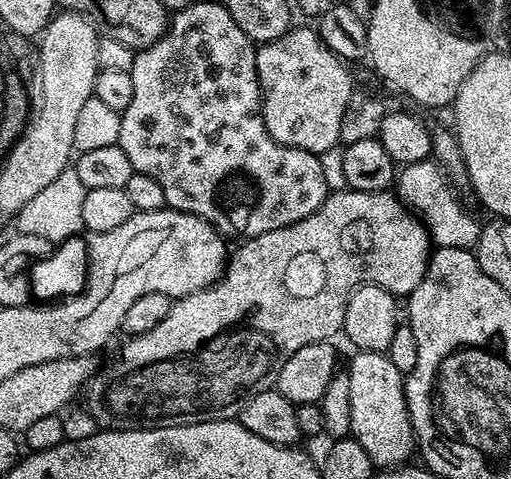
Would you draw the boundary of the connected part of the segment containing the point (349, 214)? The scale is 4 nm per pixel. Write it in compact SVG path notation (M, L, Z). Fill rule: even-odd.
M350 188L328 193L321 207L321 213L323 213L323 238L321 235L315 234L316 215L314 213L306 214L304 218L289 224L285 228L277 228L264 234L248 237L244 241L247 243L232 258L230 255L229 263L225 268L225 275L221 281L202 290L199 294L190 294L172 301L169 308L169 316L165 316L165 320L161 320L161 324L157 324L157 328L149 328L149 332L134 335L130 339L131 343L124 348L123 354L121 354L121 361L125 364L131 364L133 358L139 358L139 360L135 360L135 364L141 364L141 378L145 378L145 382L147 380L149 382L157 382L157 390L159 390L157 396L161 396L161 390L165 390L165 402L159 400L159 406L163 406L163 410L191 408L193 404L199 404L199 402L205 400L205 420L234 419L238 415L239 409L242 408L243 401L251 397L256 388L262 387L266 383L263 381L270 374L272 377L276 367L282 364L290 354L297 352L297 348L301 348L310 342L334 339L334 334L338 335L342 331L345 308L349 304L353 291L358 290L361 286L376 286L377 288L385 288L390 294L396 296L409 296L413 292L413 288L417 288L417 284L421 284L421 280L427 271L427 260L433 243L424 223L404 205L398 203L394 193L392 193L393 195L389 193L386 189L353 190Z

